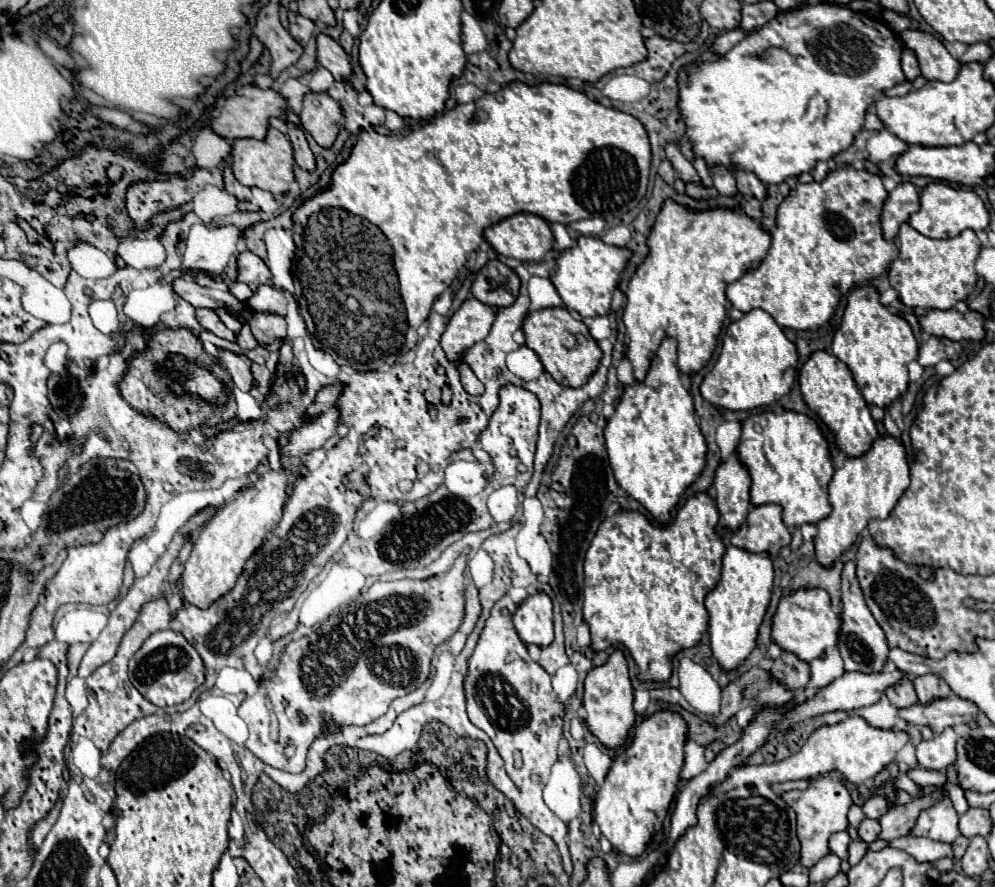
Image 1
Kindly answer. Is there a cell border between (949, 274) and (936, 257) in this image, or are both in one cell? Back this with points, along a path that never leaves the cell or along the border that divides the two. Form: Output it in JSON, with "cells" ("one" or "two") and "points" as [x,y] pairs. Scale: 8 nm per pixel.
{"cells":"one","points":[[951,270],[945,265]]}

